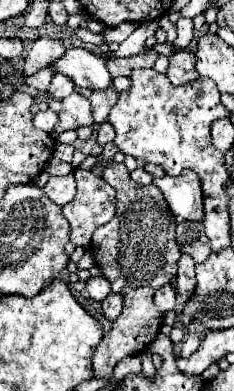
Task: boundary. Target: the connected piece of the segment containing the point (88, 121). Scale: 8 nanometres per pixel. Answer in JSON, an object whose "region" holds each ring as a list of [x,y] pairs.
{"region":[[[79,94],[79,98],[65,98],[61,102],[47,96],[49,106],[59,114],[59,124],[53,128],[51,138],[57,140],[61,132],[77,130],[81,126],[95,126],[93,114],[91,114],[91,102]]]}

